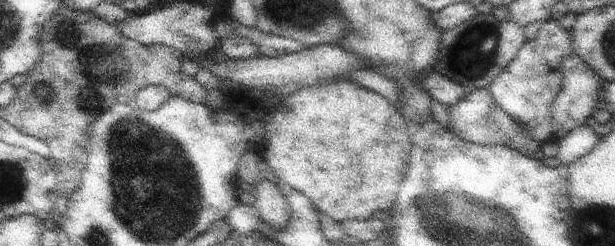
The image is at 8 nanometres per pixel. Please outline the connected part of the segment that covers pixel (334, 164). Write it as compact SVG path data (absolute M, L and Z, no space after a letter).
M349 79L303 86L284 102L271 107L264 121L266 151L263 158L279 180L305 194L319 211L335 221L364 220L375 217L377 211L389 212L409 169L414 129L407 129L405 117L387 101L380 93Z

